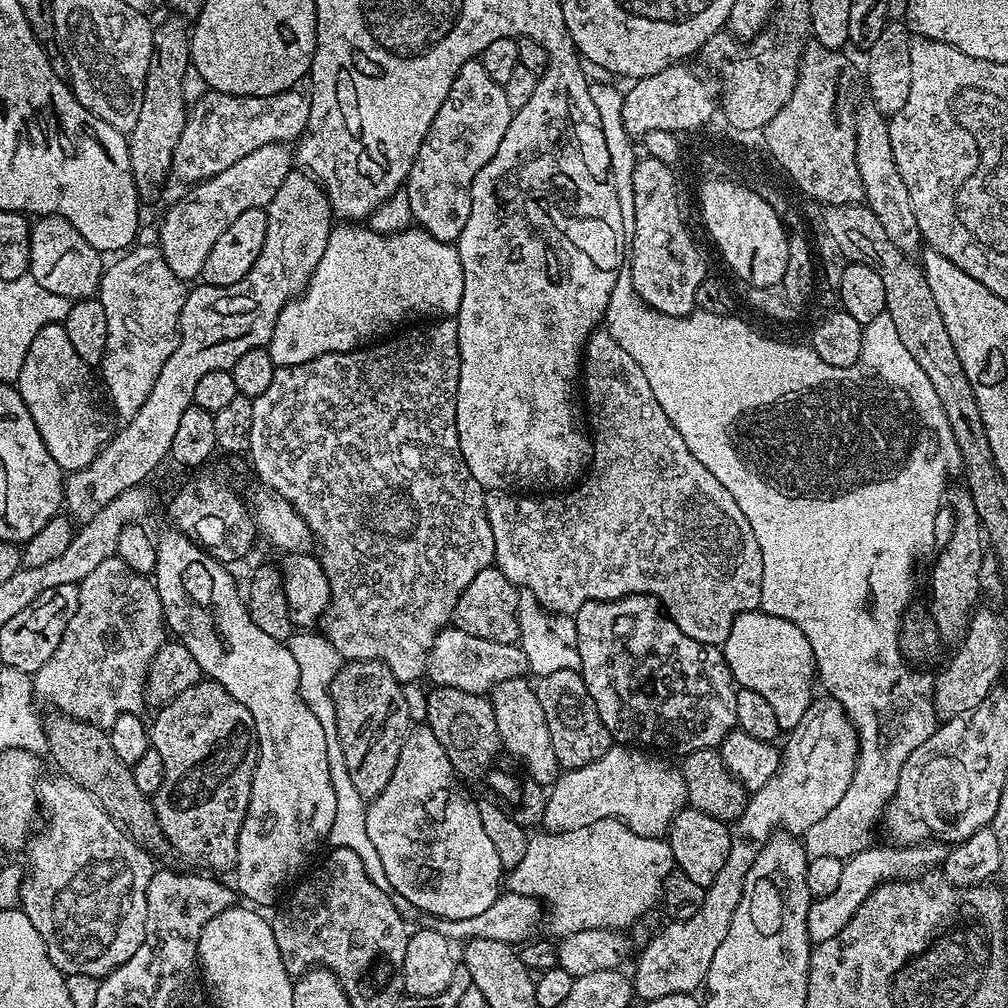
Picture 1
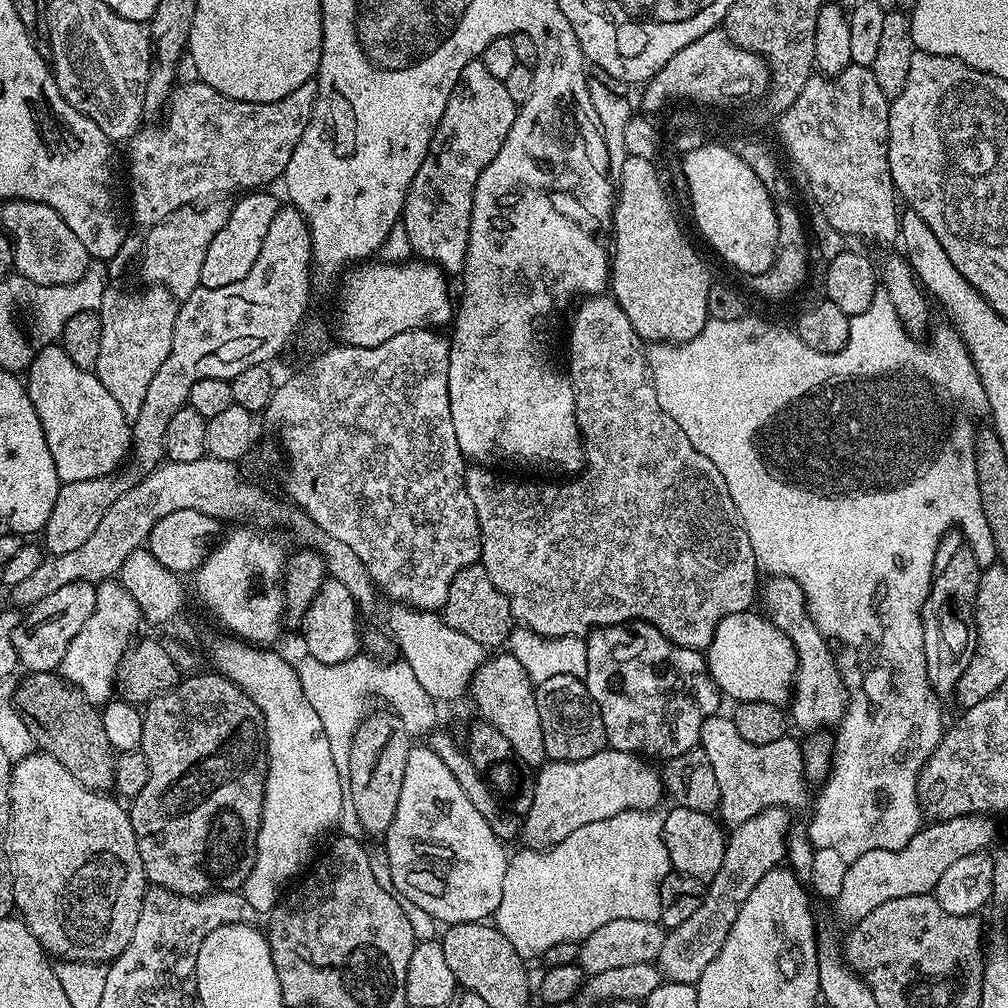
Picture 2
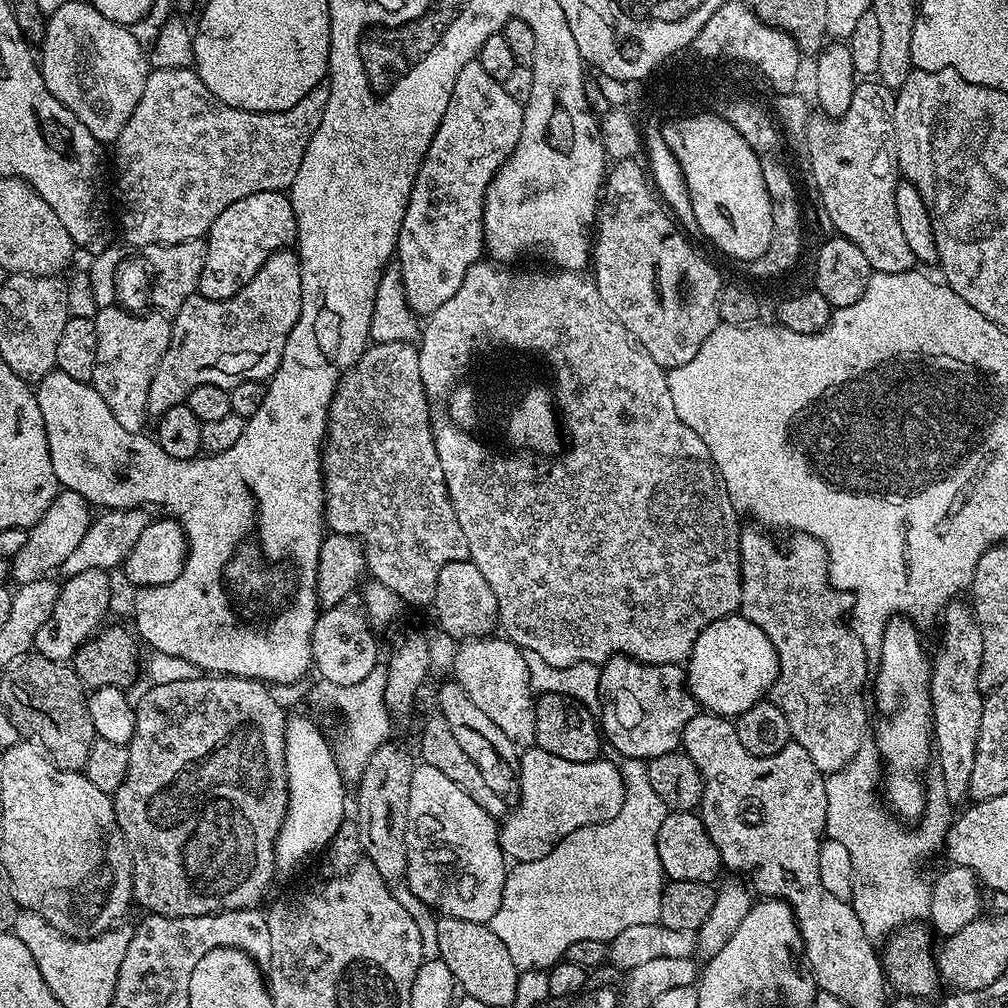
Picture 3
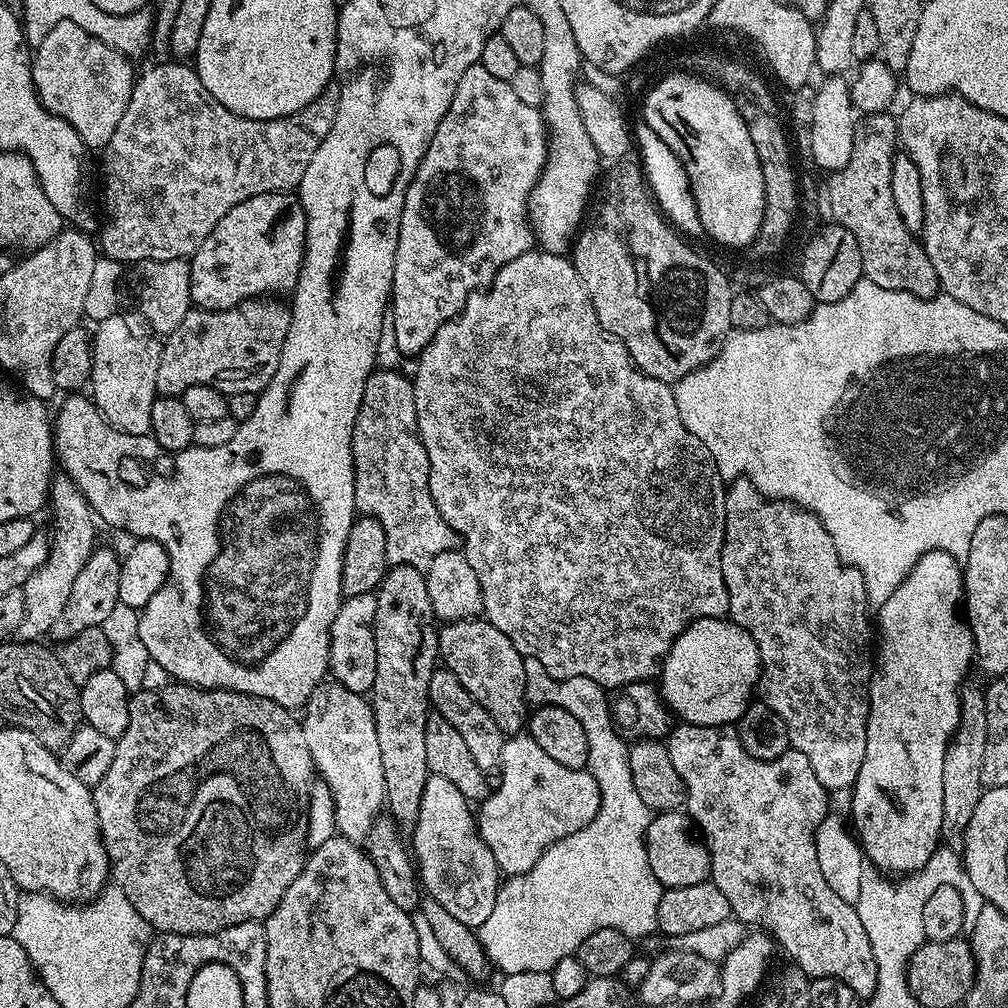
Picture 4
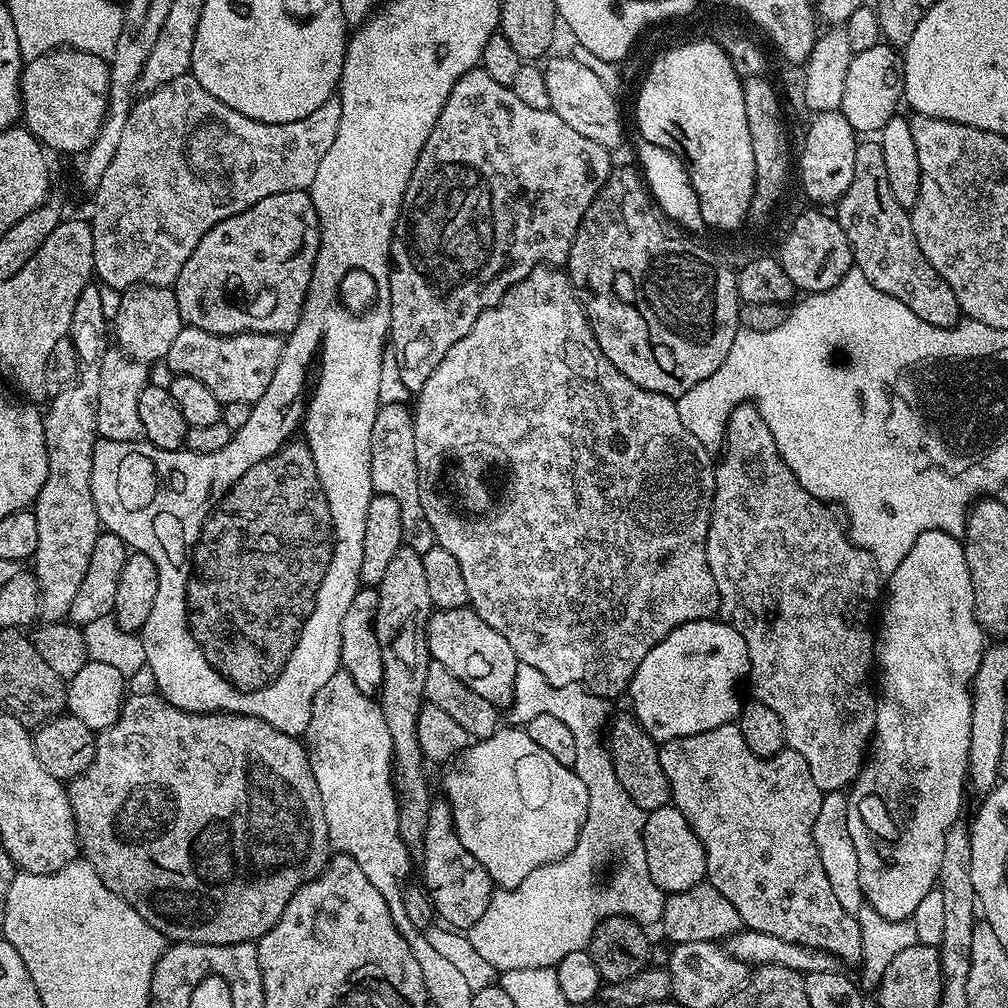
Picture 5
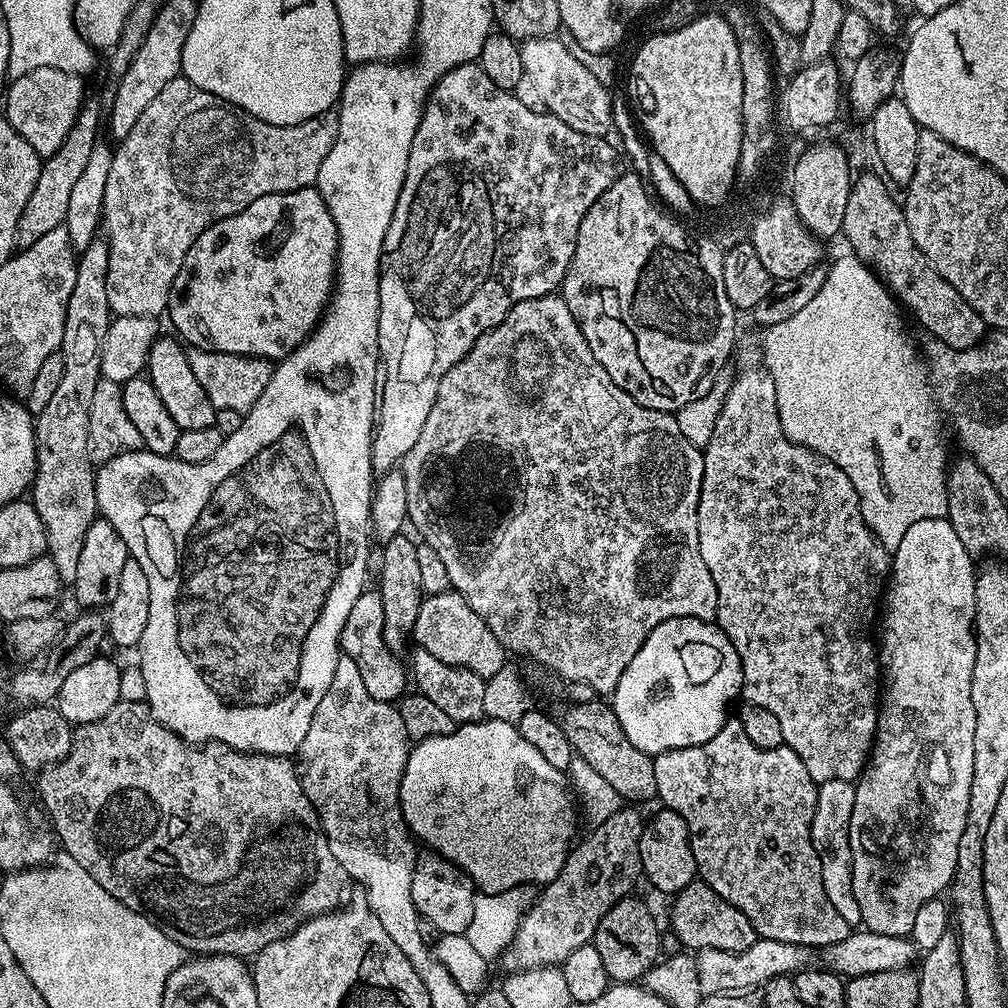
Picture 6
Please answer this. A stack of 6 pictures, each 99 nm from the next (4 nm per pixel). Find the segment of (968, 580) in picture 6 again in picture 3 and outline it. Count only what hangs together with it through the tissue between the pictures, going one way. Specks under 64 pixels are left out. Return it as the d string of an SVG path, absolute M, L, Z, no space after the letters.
M911 619L889 620L882 634L880 665L874 668L876 712L880 715L880 721L874 724L874 743L882 761L882 782L886 788L888 786L887 807L903 821L913 819L916 822L924 815L926 789L922 773L929 767L928 756L930 760L934 752L932 696L928 693L932 662L929 653L924 653L924 644L915 626L908 620Z

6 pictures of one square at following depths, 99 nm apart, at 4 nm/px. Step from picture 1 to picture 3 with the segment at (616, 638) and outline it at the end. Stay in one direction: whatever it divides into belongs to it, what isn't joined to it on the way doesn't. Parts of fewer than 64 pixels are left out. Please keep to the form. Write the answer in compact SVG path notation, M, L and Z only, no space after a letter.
M617 654L604 661L599 672L598 723L614 751L629 760L647 762L681 747L686 722L696 716L698 705L680 664L641 664Z

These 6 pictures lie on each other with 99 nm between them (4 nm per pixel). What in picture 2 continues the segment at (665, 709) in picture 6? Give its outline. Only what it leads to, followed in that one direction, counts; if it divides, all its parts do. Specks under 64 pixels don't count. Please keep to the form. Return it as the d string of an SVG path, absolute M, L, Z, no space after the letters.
M749 610L722 618L706 649L706 659L712 681L732 702L770 702L781 706L789 703L796 679L796 651L790 638L759 611Z

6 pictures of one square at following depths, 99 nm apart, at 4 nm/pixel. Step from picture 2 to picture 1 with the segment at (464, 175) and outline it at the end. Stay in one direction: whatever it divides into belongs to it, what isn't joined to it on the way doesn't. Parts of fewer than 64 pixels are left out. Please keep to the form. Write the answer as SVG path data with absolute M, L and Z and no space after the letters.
M478 58L466 61L446 94L446 102L438 106L406 181L409 217L443 244L459 241L465 235L479 172L495 161L513 115L503 84L486 74L486 66Z

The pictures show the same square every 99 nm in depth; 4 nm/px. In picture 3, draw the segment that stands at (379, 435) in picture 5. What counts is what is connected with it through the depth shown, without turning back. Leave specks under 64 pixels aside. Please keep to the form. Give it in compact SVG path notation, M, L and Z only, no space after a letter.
M399 340L385 344L372 344L364 349L364 353L354 362L354 366L345 372L340 385L336 388L334 398L328 407L328 431L324 437L322 449L322 467L324 470L324 518L327 527L338 534L355 536L364 545L364 556L368 559L367 571L371 579L390 586L400 595L401 601L408 604L431 605L434 590L438 586L438 570L455 560L468 559L468 543L462 534L462 526L454 514L454 506L448 497L446 482L442 474L442 466L438 462L438 450L434 446L434 419L428 413L430 397L422 386L422 374L418 370L420 354L415 343Z

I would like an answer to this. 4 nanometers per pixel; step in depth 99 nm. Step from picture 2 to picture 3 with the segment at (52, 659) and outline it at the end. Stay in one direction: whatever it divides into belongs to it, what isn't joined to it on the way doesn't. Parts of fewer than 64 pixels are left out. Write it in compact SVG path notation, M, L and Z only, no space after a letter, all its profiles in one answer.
M82 570L82 574L67 577L60 584L58 602L50 610L50 618L38 626L35 651L46 658L71 661L72 655L105 623L104 615L112 604L112 580L102 570Z

